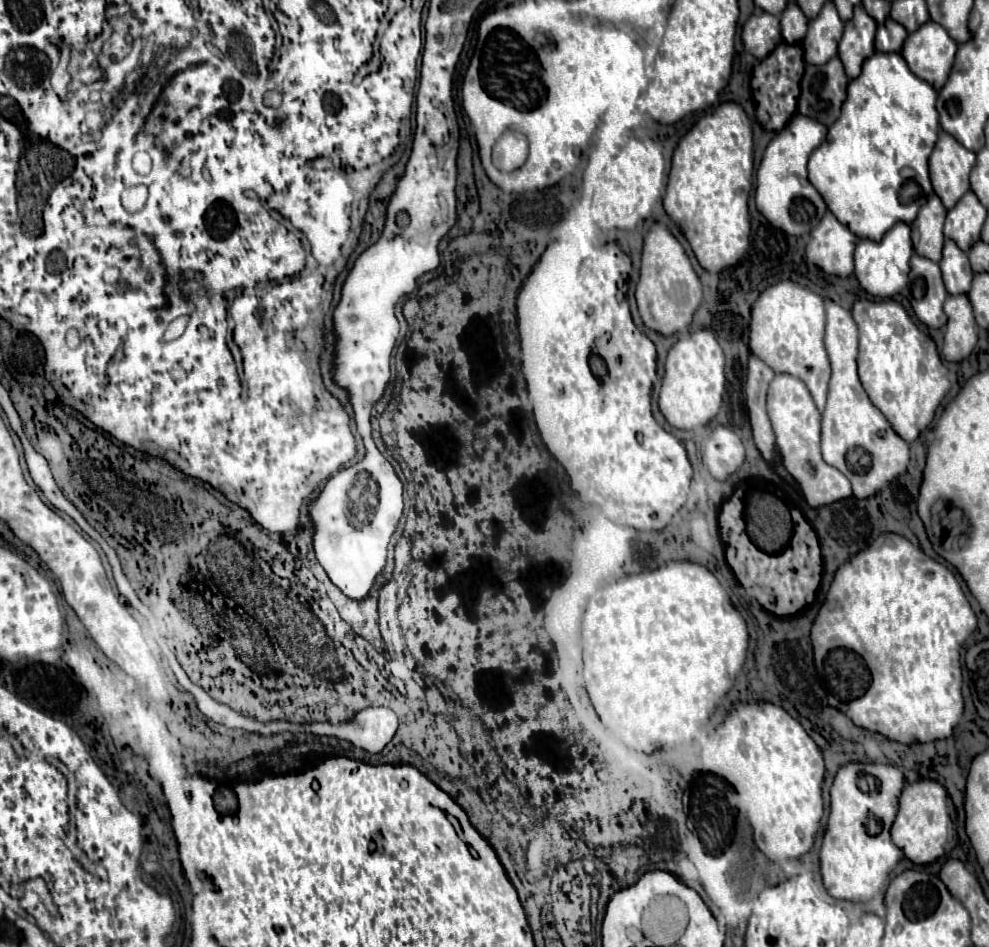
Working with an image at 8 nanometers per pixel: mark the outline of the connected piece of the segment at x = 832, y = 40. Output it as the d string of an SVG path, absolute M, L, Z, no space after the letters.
M827 1L823 5L823 11L809 21L809 31L803 39L805 61L811 65L823 65L827 63L827 59L833 59L837 55L841 35L843 21L839 19L833 1Z

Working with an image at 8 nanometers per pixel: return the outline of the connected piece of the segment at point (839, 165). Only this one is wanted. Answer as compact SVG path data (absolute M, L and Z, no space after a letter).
M875 53L863 63L857 79L847 87L841 117L829 127L827 139L809 157L809 181L825 199L829 211L861 239L883 239L895 223L913 223L919 207L933 193L929 183L929 155L937 143L937 91L911 73L901 53Z

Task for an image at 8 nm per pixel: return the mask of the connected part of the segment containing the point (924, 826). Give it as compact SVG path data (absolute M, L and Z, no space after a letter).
M929 779L907 783L901 795L897 819L891 827L891 839L905 853L905 857L917 865L935 863L939 857L943 857L947 843L947 825L947 791L939 783Z

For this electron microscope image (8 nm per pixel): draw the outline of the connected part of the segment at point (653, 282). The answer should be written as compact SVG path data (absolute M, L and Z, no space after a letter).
M655 223L645 237L641 255L641 277L637 283L637 307L647 329L661 335L675 335L689 329L695 311L703 299L703 285L693 271L681 243L661 225Z

